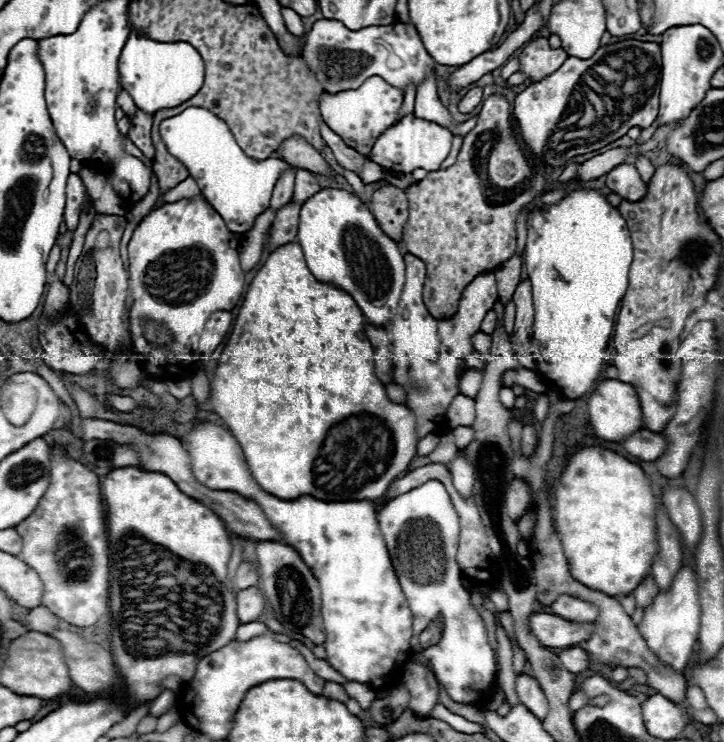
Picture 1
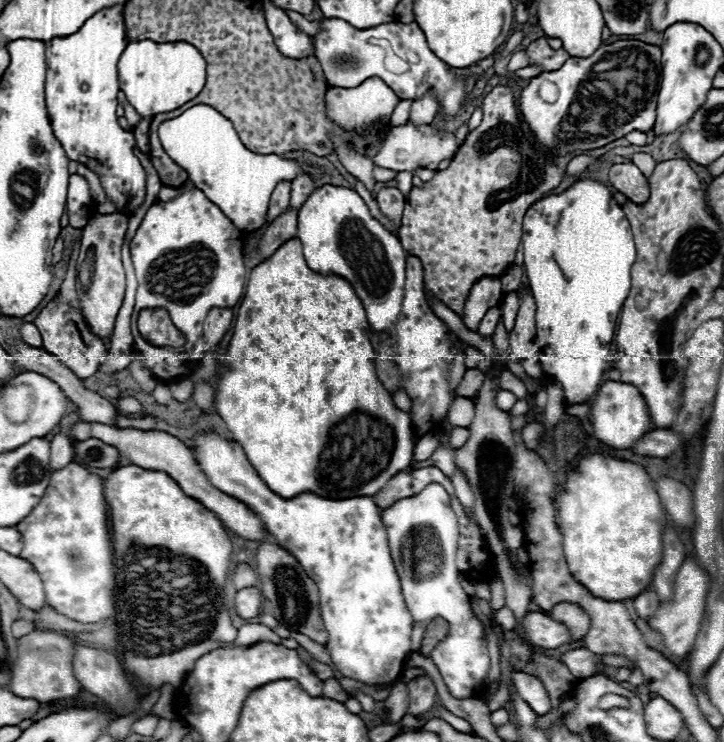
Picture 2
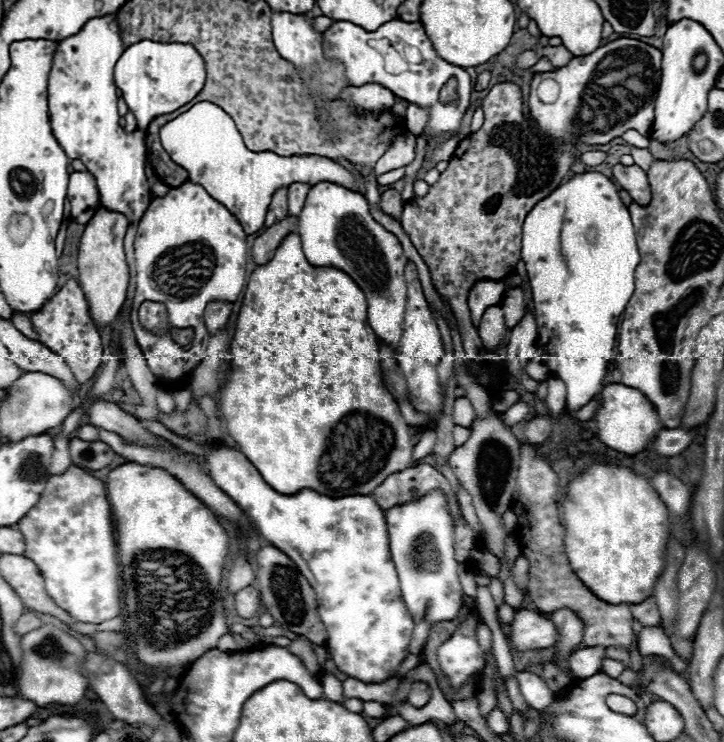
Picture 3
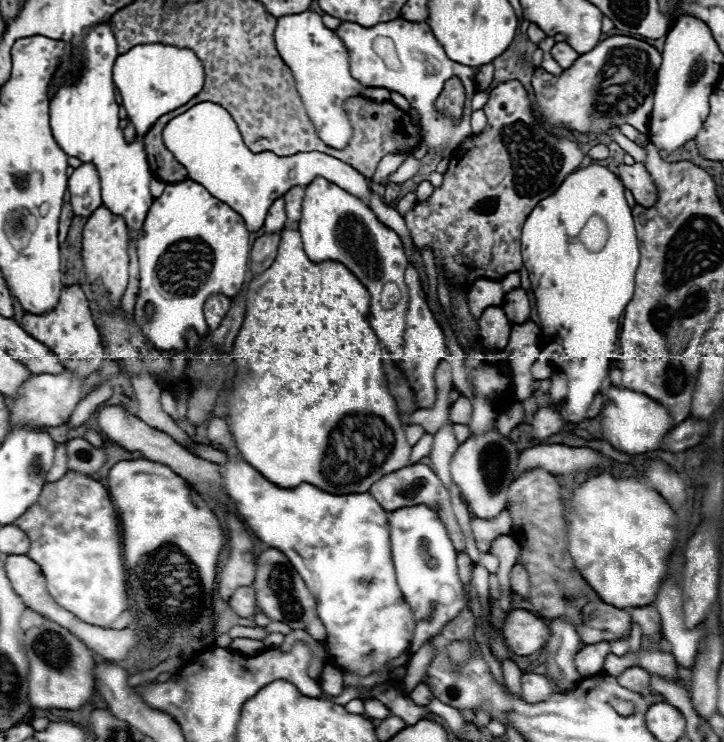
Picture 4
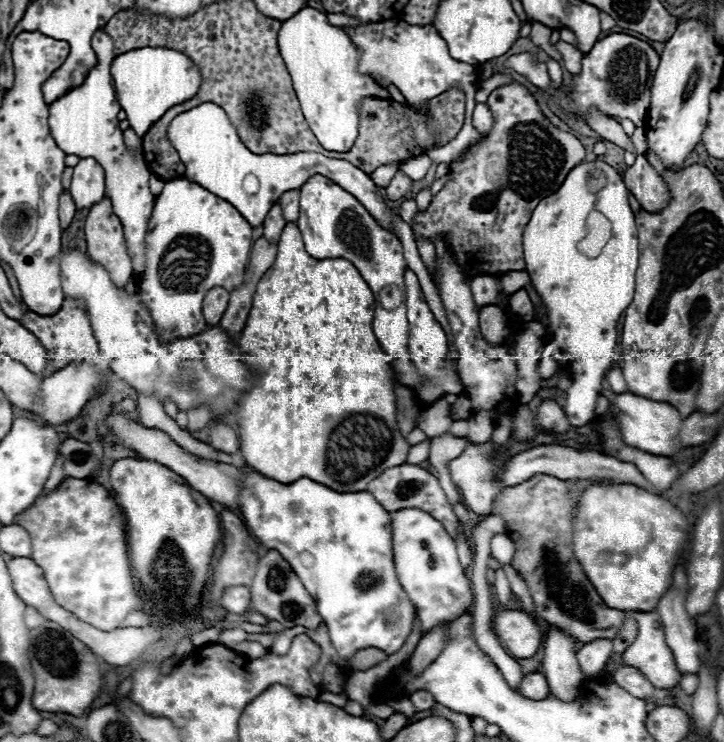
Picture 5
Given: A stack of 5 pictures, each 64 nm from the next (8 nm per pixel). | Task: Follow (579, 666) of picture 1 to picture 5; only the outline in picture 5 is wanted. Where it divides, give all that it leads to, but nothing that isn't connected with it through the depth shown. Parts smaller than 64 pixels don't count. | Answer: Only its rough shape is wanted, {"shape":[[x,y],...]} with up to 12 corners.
{"shape":[[612,640],[584,644],[576,652],[582,672],[592,678],[606,668]]}

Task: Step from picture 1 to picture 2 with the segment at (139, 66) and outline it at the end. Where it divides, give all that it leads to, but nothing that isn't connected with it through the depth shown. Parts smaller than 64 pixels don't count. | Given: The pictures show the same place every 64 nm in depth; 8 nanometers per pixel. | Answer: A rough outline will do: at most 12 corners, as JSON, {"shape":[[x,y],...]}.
{"shape":[[130,42],[118,80],[142,118],[204,88],[192,44]]}

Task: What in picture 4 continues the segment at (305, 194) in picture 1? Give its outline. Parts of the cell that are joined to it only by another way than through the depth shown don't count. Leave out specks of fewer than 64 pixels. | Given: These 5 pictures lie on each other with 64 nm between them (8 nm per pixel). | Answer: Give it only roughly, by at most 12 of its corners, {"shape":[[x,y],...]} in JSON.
{"shape":[[290,188],[284,194],[288,222],[300,220],[304,188]]}

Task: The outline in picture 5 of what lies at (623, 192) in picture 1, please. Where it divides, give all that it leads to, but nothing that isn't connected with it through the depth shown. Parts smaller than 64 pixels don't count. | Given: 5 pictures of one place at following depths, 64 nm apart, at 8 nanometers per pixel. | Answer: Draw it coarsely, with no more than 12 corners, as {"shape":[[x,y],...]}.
{"shape":[[646,156],[626,168],[624,182],[646,212],[670,202],[668,184]]}

